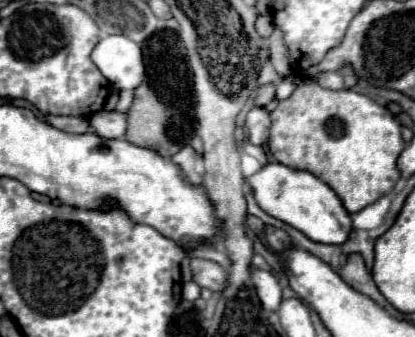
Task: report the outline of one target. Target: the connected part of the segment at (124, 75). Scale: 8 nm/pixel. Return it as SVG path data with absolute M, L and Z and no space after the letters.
M123 34L105 36L93 48L91 60L115 90L135 90L145 80L145 64L141 54L143 38L127 38Z

